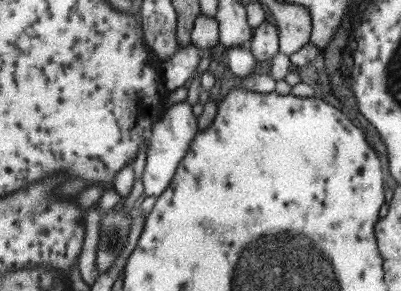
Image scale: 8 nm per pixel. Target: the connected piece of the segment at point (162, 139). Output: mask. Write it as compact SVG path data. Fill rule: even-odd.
M186 100L170 107L167 107L167 104L164 105L163 112L158 120L153 123L149 136L150 146L148 146L148 156L146 156L146 164L141 178L144 184L143 193L146 196L158 197L170 186L180 162L188 153L198 131L197 118L192 113L192 105Z

